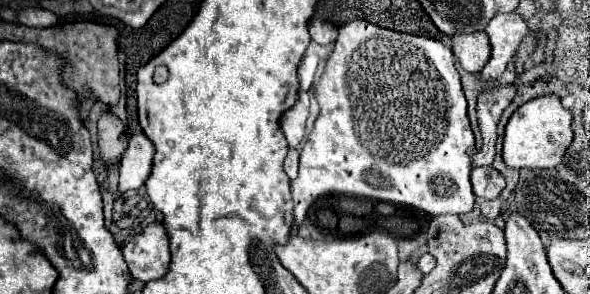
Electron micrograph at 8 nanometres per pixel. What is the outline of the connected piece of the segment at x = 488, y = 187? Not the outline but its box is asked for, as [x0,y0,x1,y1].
[471,168,505,200]

